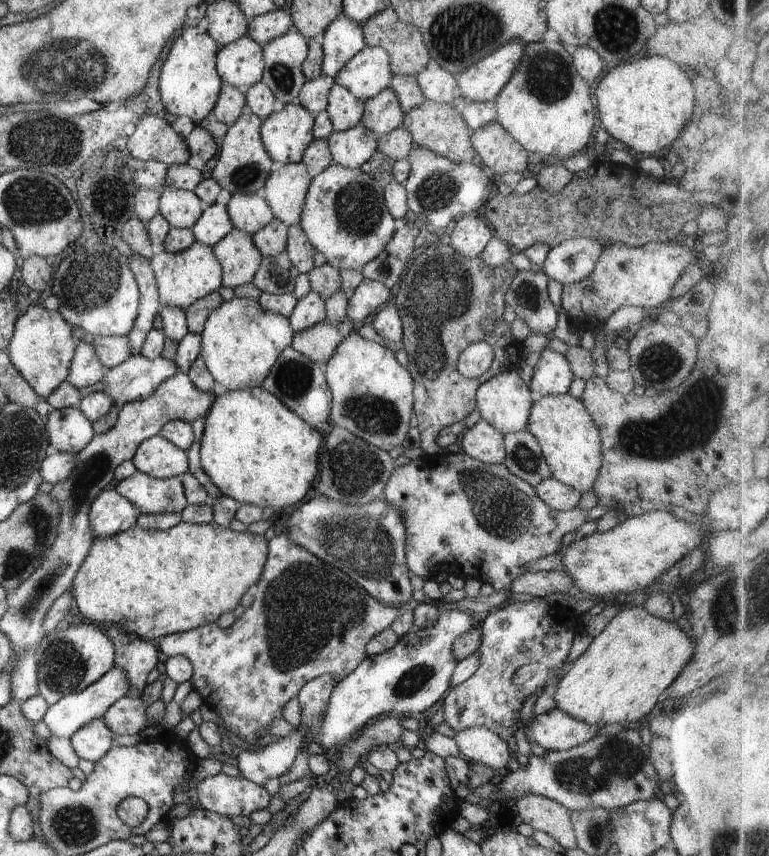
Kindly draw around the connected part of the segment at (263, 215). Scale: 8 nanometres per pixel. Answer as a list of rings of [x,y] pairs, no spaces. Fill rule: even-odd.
[[[234,193],[227,204],[234,228],[253,235],[275,218],[265,198],[252,194]]]

